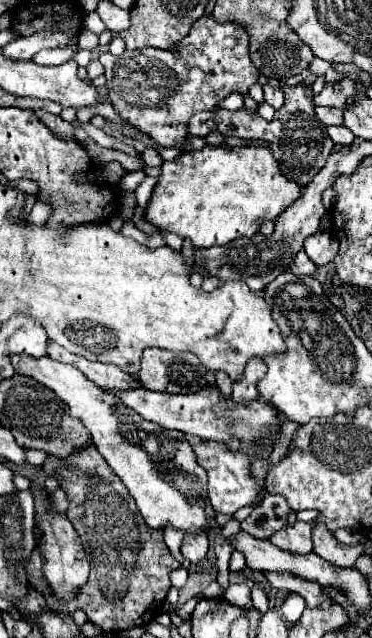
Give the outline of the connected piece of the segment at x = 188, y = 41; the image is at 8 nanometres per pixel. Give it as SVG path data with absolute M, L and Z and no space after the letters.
M201 17L195 27L191 27L189 35L177 43L177 49L171 53L169 49L135 49L125 51L115 57L111 53L101 53L99 57L109 89L109 101L117 115L139 131L151 135L151 139L161 147L183 145L187 137L189 117L197 111L213 111L225 97L231 93L245 95L253 83L257 83L259 69L251 63L249 57L249 35L243 29L235 29L233 23L217 23L213 17Z

